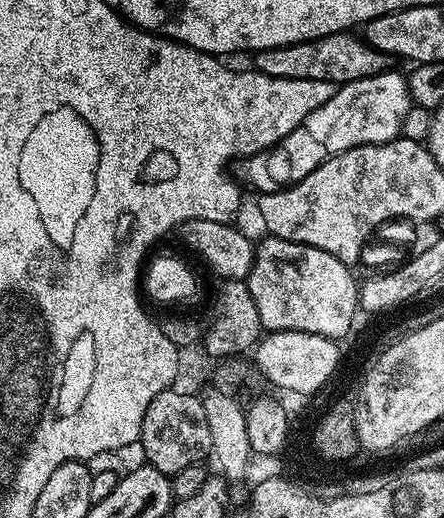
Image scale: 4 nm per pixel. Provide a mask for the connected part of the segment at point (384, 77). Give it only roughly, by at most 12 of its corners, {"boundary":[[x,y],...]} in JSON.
{"boundary":[[391,71],[337,86],[304,128],[330,155],[388,143],[411,104]]}

